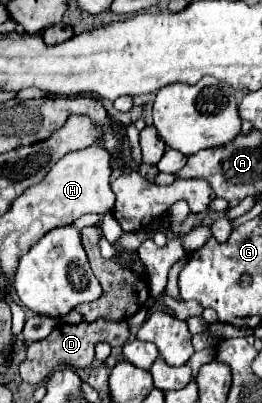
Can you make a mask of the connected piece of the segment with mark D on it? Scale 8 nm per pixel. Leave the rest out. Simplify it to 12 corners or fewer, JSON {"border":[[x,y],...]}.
{"border":[[126,320],[60,324],[30,342],[20,364],[28,384],[56,368],[90,368],[94,346],[124,346]]}

